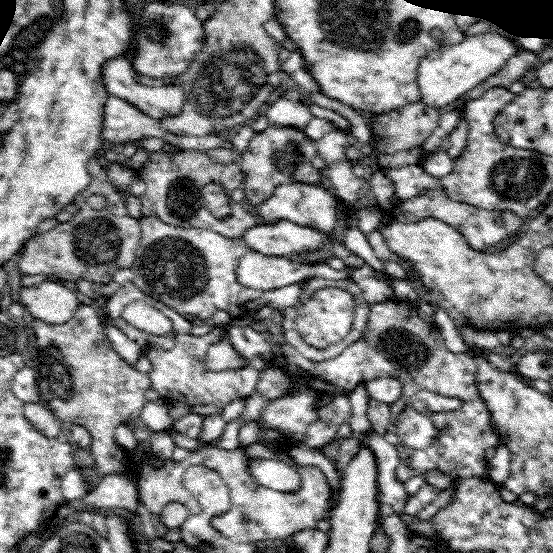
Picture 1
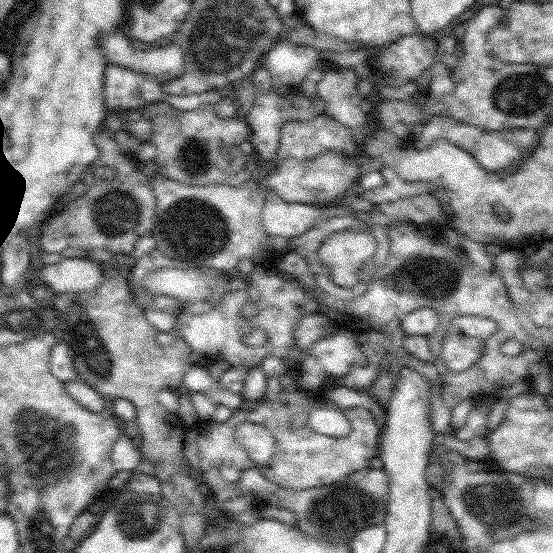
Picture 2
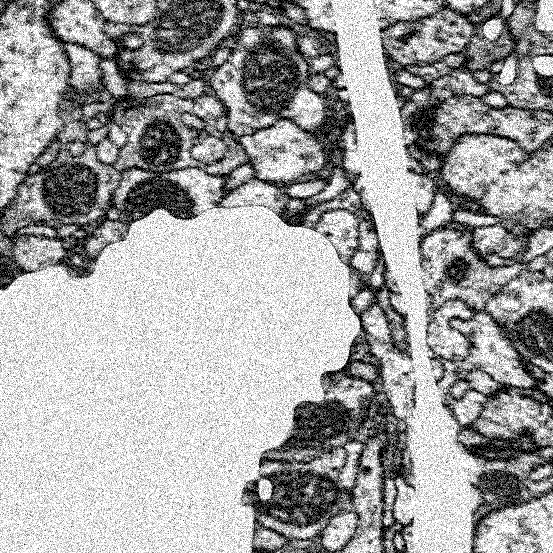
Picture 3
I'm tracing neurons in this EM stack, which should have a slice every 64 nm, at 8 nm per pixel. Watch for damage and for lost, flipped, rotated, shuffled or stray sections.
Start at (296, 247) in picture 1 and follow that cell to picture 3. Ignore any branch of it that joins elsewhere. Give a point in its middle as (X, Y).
(237, 177)

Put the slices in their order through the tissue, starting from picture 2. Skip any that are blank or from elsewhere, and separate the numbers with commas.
2, 1, 3

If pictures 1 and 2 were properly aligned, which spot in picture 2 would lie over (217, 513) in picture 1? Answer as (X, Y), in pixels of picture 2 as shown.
(269, 465)

